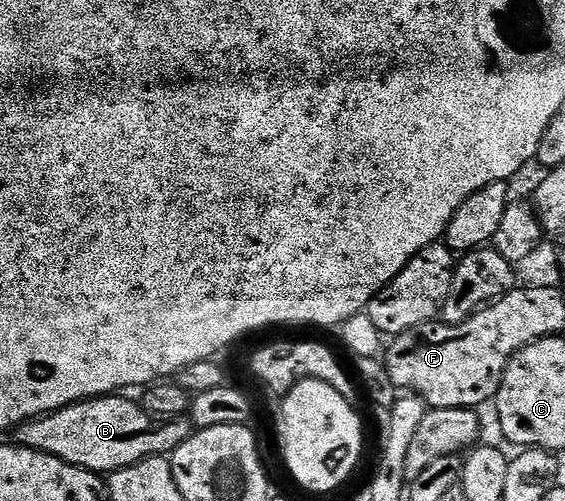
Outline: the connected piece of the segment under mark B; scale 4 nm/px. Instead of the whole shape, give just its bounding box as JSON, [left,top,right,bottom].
[17,394,193,474]

